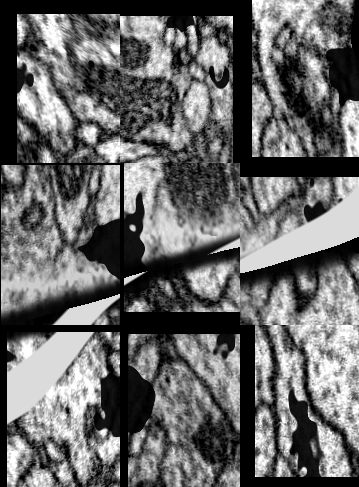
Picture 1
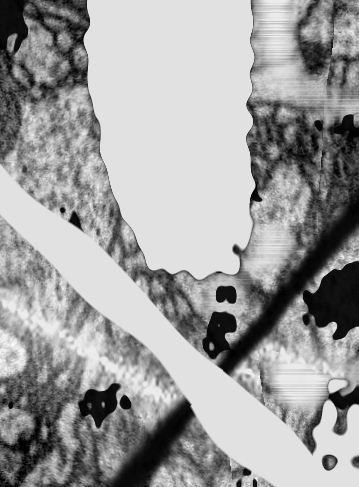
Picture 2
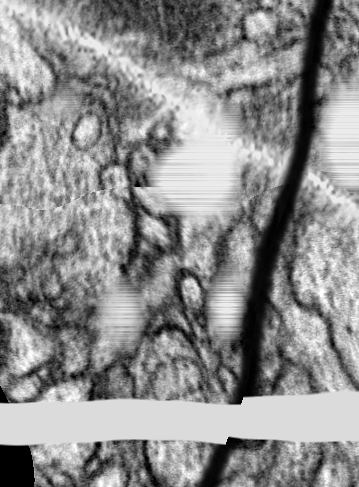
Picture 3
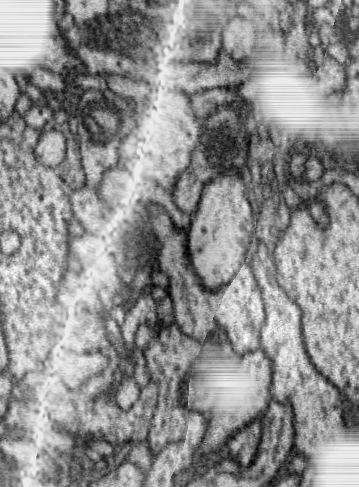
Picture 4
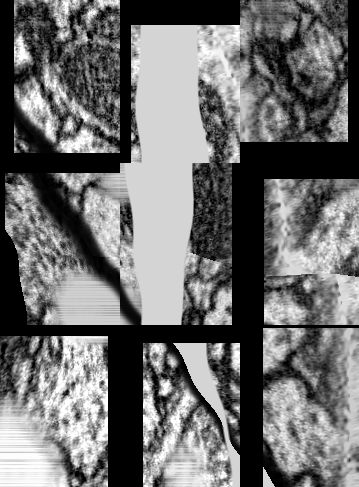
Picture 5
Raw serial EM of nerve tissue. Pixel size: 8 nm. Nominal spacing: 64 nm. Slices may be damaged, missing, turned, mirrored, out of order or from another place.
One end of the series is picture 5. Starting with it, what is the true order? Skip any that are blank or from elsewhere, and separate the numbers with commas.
5, 1, 4, 3, 2

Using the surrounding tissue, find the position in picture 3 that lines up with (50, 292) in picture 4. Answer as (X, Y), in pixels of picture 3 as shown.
(121, 277)

